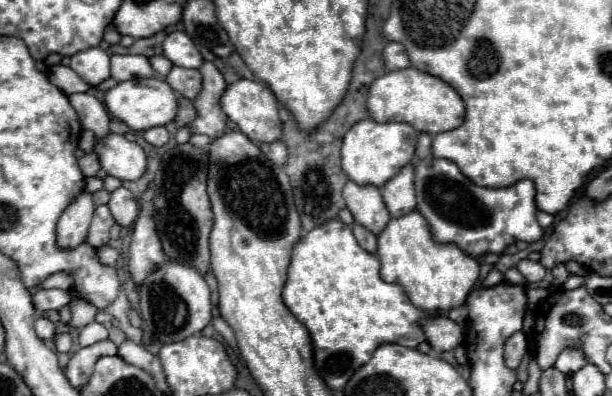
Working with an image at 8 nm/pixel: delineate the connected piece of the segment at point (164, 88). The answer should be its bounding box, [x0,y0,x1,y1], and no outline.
[105,76,179,130]

